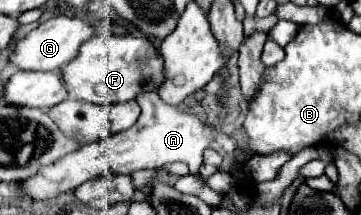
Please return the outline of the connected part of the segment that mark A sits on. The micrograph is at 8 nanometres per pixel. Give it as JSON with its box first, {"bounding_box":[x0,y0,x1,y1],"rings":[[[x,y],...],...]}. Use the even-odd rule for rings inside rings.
{"bounding_box":[22,93,218,199],"rings":[[[156,93],[138,95],[138,105],[142,113],[134,127],[110,135],[110,139],[94,141],[90,145],[82,145],[78,151],[62,157],[58,163],[50,167],[42,167],[38,175],[22,181],[24,193],[32,199],[50,199],[64,191],[72,191],[88,179],[108,173],[134,173],[138,169],[160,169],[164,163],[182,161],[190,167],[190,173],[198,177],[198,167],[202,165],[204,151],[212,145],[218,129],[200,121],[196,115],[178,113],[176,107],[170,107],[160,101]]]}

